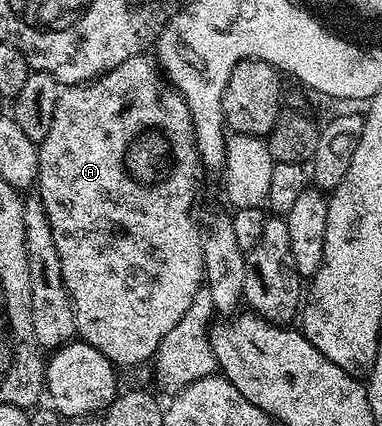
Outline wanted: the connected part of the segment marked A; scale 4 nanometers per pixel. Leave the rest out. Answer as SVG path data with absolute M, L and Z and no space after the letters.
M142 52L134 54L128 60L124 60L124 64L112 68L90 82L83 82L81 86L65 87L56 100L56 116L52 116L52 128L48 128L48 136L38 147L40 168L36 192L42 199L42 207L48 216L48 224L56 240L56 252L60 256L60 272L64 276L66 290L74 304L74 333L118 368L134 366L137 362L149 363L155 357L161 338L179 323L184 312L187 312L189 305L192 304L197 290L204 286L206 272L206 261L202 255L204 234L201 229L198 231L198 222L194 219L194 201L198 198L200 155L194 144L188 104L173 88L166 88L162 94L163 83L160 81L159 71L155 63L151 59L150 63L144 54Z

